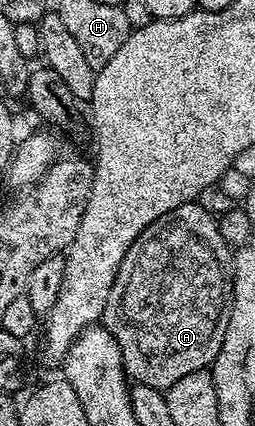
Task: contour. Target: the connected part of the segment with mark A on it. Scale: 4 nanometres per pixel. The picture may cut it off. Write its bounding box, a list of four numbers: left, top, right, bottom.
[101,202,235,389]

